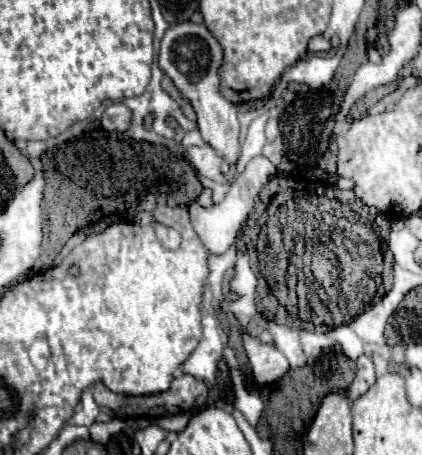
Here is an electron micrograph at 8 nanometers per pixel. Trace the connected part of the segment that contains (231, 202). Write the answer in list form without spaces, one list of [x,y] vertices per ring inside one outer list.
[[[255,156],[243,174],[239,174],[233,182],[231,182],[231,190],[227,192],[225,200],[221,204],[213,204],[209,208],[199,206],[197,202],[189,204],[189,214],[191,214],[191,224],[195,228],[195,232],[201,236],[201,242],[209,248],[211,254],[223,254],[237,238],[241,226],[247,222],[249,212],[253,210],[253,204],[261,192],[261,188],[275,176],[275,166],[271,164],[269,158],[265,156]]]

